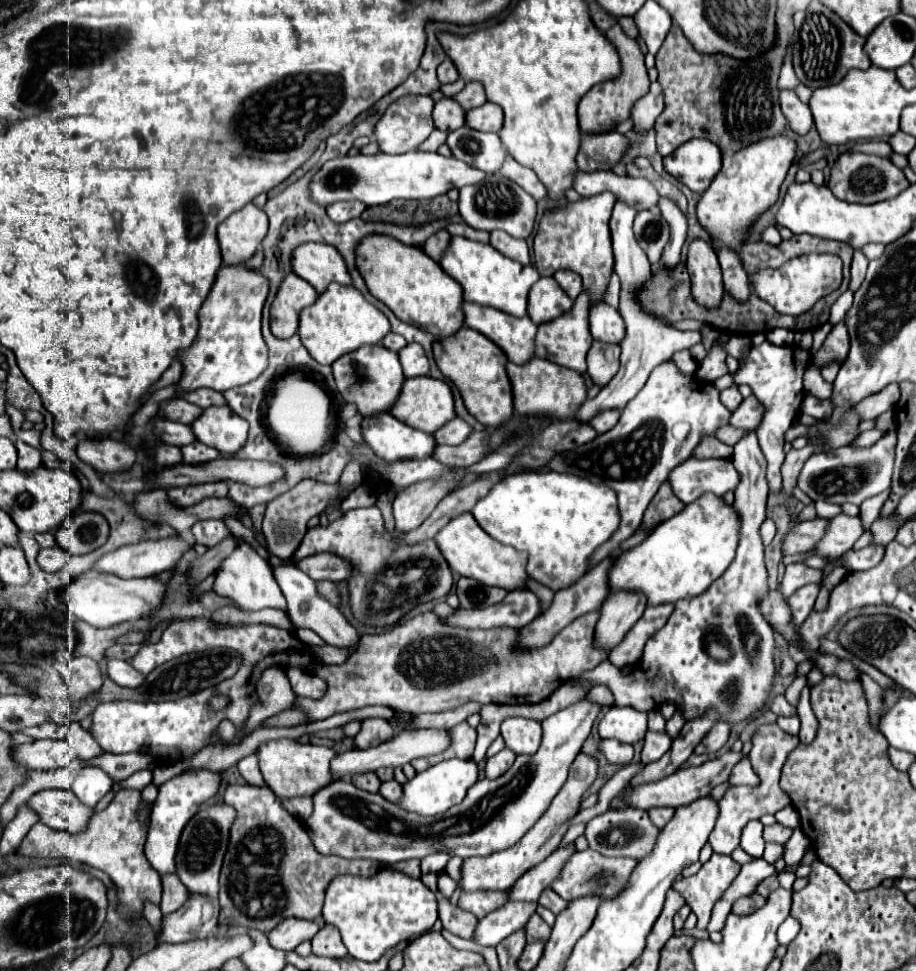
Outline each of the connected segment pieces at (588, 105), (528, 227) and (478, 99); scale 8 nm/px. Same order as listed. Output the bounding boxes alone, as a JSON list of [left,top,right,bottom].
[[578,26,650,134],[460,174,536,240],[454,82,486,112]]

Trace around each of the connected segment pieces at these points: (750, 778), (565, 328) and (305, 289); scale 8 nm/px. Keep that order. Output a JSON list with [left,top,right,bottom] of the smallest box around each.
[[730,758,760,786],[534,292,594,372],[270,274,318,338]]

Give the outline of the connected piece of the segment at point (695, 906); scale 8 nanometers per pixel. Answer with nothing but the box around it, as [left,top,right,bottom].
[674,854,740,930]

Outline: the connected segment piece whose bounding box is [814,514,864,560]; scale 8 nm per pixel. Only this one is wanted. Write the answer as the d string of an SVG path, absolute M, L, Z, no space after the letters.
M838 514L830 520L826 536L822 538L822 542L818 542L814 550L818 556L826 556L834 560L844 552L848 552L862 534L864 534L864 524L858 516L852 518L846 514Z

